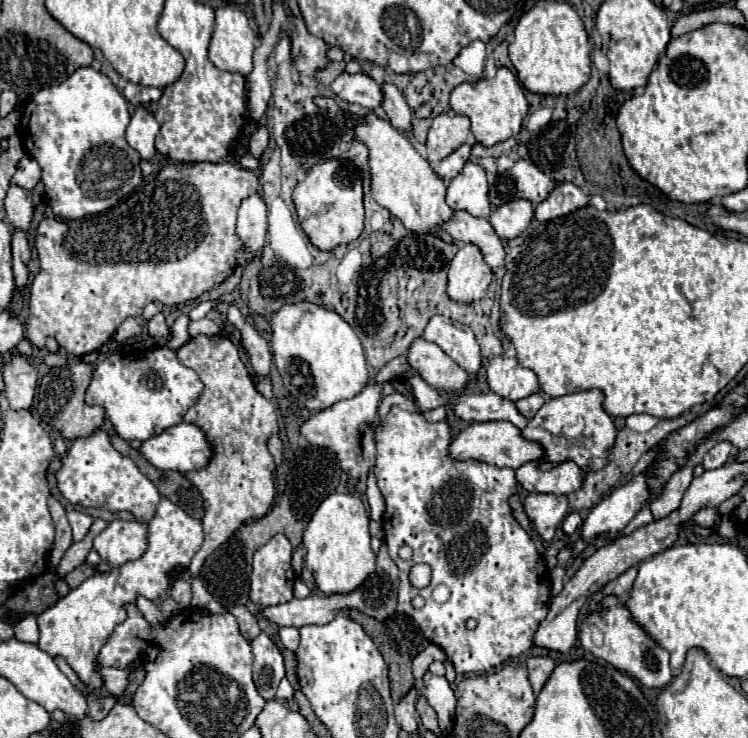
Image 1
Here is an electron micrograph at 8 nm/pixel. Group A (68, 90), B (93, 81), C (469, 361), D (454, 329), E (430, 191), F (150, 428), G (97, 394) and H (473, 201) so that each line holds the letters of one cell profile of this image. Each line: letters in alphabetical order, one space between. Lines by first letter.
A B
C D
E
F G
H

